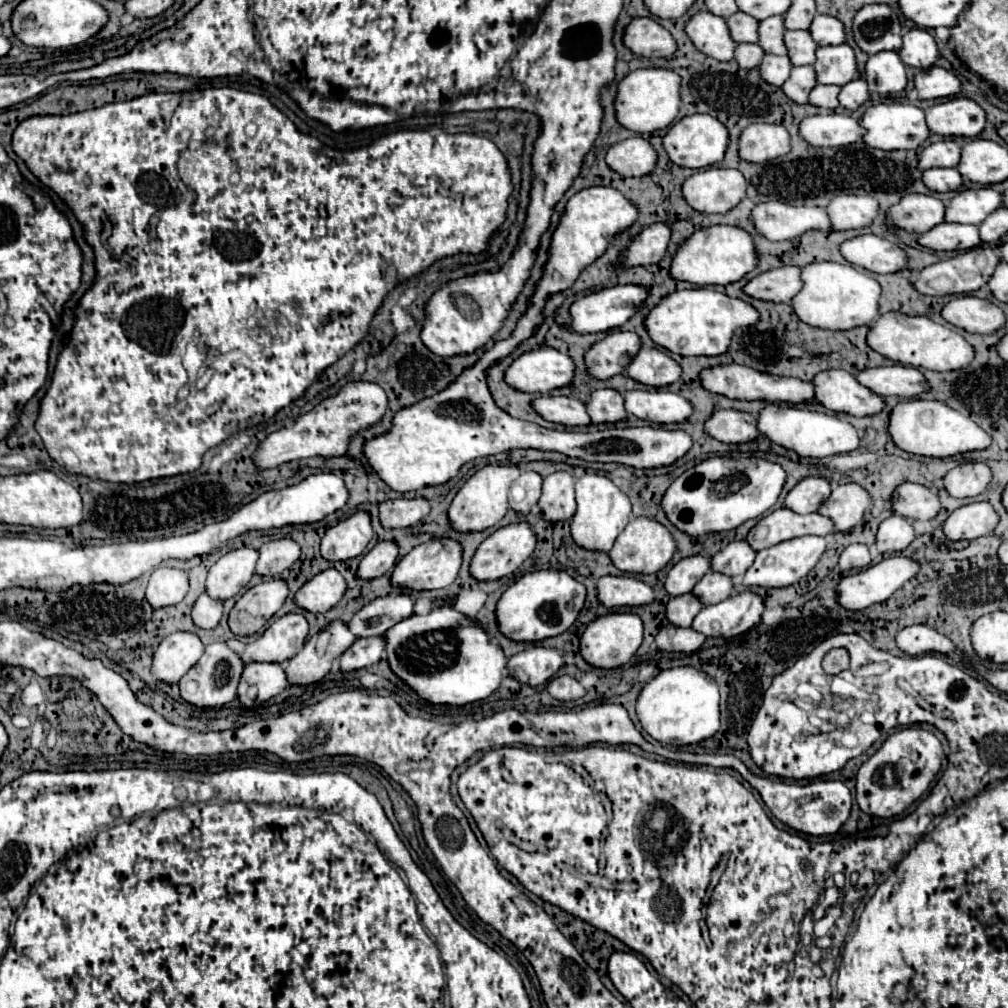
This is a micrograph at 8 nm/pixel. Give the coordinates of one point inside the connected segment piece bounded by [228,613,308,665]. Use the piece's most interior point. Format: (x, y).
(284, 638)

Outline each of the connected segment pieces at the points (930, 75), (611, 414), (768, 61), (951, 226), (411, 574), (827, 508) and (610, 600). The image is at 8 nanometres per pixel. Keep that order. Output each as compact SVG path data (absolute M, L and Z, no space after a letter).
M930 67L926 71L920 71L914 83L920 99L950 97L962 91L962 81L952 71L946 71L942 67Z
M598 389L586 403L594 423L618 423L628 417L624 407L624 397L614 389Z
M766 55L766 59L762 61L762 67L758 67L762 79L766 79L766 83L782 87L786 83L786 79L790 77L792 71L792 63L788 57L778 57L778 55Z
M940 223L938 227L920 235L920 245L934 251L968 251L978 247L980 243L982 239L978 235L978 227L962 223Z
M432 539L424 545L414 547L406 557L398 561L394 567L394 573L390 577L390 583L394 587L404 587L410 591L430 591L430 589L442 589L454 583L458 569L462 563L462 547L458 541L452 539Z
M856 483L838 485L820 505L818 513L834 523L834 531L848 531L858 525L870 505L870 495Z
M602 577L596 581L598 601L612 607L638 607L654 601L654 591L634 577Z

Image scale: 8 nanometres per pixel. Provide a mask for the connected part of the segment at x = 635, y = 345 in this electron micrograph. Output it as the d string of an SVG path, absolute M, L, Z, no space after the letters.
M612 331L586 351L586 367L596 379L610 379L630 365L640 351L640 337L630 331Z

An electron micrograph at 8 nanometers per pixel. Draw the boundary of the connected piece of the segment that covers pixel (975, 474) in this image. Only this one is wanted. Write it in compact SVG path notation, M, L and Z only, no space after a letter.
M962 463L944 475L944 489L952 497L976 497L992 479L988 465L984 463Z

